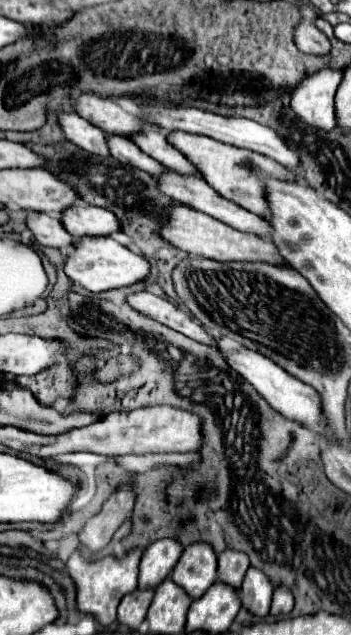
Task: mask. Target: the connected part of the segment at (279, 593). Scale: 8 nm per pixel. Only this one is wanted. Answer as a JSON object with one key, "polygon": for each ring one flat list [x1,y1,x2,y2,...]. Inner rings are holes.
{"polygon":[[275,586,275,594,273,594,273,604,271,604,271,614,289,614,293,610,295,598,291,594,291,590,287,590,285,586]]}

